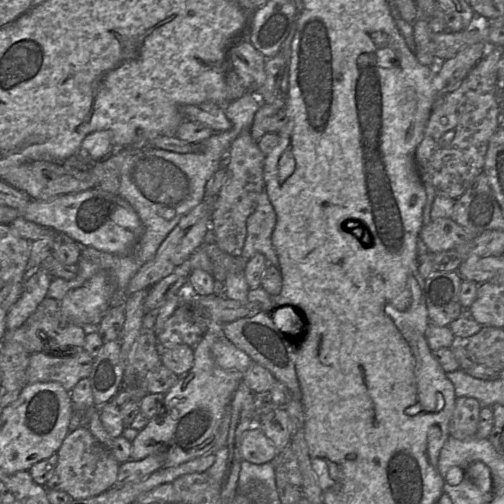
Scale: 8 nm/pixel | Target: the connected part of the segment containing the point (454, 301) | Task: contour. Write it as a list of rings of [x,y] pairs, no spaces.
[[[434,271],[425,280],[425,300],[430,322],[449,326],[456,320],[463,307],[460,303],[462,278],[458,271]]]

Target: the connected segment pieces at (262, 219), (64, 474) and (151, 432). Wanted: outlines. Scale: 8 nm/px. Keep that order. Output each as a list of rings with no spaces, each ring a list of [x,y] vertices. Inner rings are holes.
[[[266,189],[257,199],[255,211],[246,222],[247,235],[240,255],[249,260],[257,253],[263,254],[269,265],[278,267],[279,260],[272,243],[272,233],[276,225],[276,212],[269,200]]]
[[[87,427],[68,432],[57,451],[58,461],[54,473],[43,487],[46,490],[63,491],[72,499],[86,499],[97,496],[114,486],[120,463],[110,449],[93,436]]]
[[[221,327],[210,328],[194,346],[192,368],[165,394],[162,414],[138,431],[132,441],[130,460],[140,461],[155,455],[162,459],[164,468],[169,468],[211,453],[224,411],[231,404],[243,375],[215,363],[211,347],[221,336]]]

